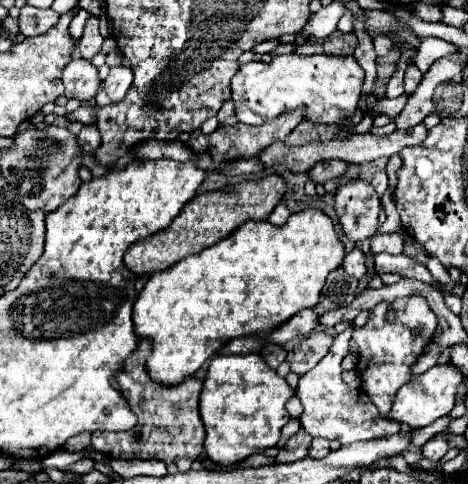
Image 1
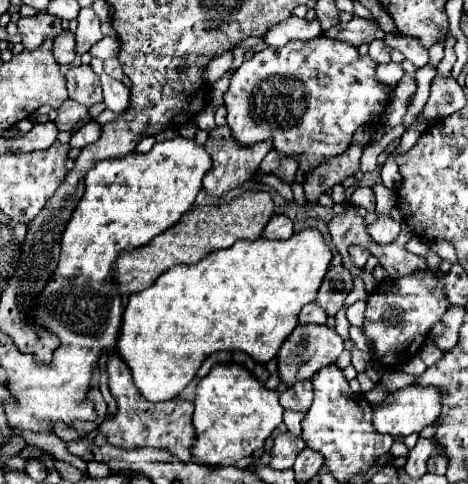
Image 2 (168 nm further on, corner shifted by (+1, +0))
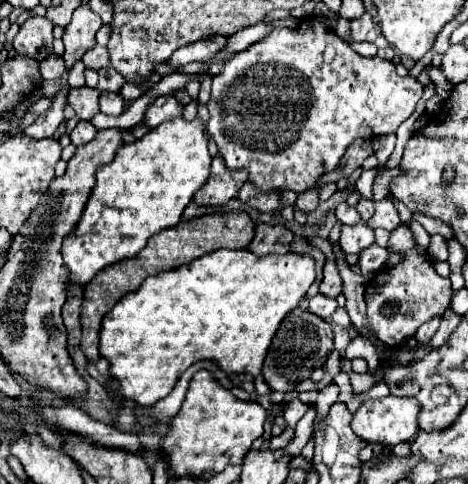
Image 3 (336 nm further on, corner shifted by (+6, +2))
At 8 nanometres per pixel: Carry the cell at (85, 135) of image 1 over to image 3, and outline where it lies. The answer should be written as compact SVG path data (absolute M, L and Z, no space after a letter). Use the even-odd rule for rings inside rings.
M78 122L78 126L70 132L70 140L74 146L82 146L88 144L94 136L96 136L96 128L90 122Z

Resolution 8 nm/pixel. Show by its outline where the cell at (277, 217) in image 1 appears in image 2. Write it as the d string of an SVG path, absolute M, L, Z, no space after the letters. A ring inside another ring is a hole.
M273 216L261 236L267 240L287 240L293 236L293 222L287 216Z

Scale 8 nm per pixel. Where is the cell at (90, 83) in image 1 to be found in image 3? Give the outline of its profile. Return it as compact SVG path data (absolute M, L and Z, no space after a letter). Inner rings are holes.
M90 86L70 88L68 102L80 120L90 120L98 112L98 92Z

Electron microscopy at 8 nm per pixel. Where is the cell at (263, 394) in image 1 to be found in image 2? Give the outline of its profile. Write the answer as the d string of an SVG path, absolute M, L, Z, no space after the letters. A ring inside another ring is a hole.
M215 364L211 372L197 384L193 406L195 444L191 448L191 454L199 458L199 462L205 466L217 466L225 458L241 460L243 456L251 456L257 448L263 448L271 432L283 422L283 406L279 404L279 392L267 390L255 376L251 376L251 372L237 364Z

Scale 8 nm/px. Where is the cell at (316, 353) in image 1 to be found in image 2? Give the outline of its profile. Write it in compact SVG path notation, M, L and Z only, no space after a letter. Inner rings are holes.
M297 324L295 332L287 336L283 342L283 348L277 354L277 372L283 384L293 386L301 380L307 380L319 372L319 368L325 368L327 364L335 364L339 354L343 352L343 338L329 326L317 326L317 324Z

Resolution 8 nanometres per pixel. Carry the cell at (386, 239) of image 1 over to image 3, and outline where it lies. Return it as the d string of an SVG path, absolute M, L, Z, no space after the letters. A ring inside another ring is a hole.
M384 198L382 202L376 202L376 212L374 212L374 216L366 224L372 230L374 228L384 228L384 230L392 232L392 230L396 230L400 226L400 216L398 216L394 204Z

